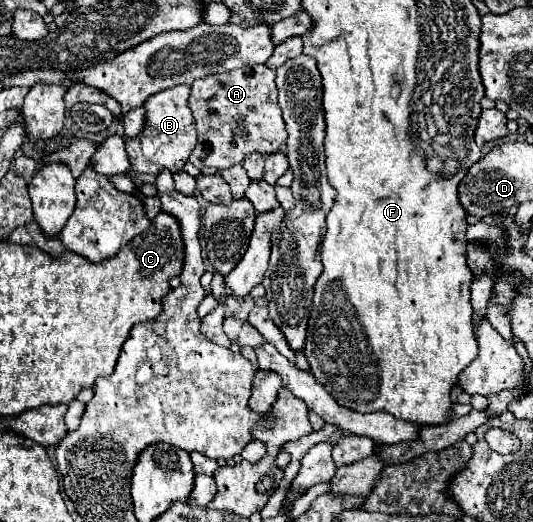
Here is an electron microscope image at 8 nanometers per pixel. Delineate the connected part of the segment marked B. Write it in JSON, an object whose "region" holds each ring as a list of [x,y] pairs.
{"region":[[[173,86],[165,92],[157,92],[145,100],[145,118],[147,126],[143,128],[141,136],[137,138],[125,138],[125,150],[131,160],[131,172],[129,178],[135,182],[135,186],[141,186],[143,182],[155,182],[159,170],[169,168],[171,172],[177,172],[183,168],[183,164],[189,158],[189,152],[193,152],[197,144],[195,124],[193,116],[187,106],[189,100],[189,86]]]}

